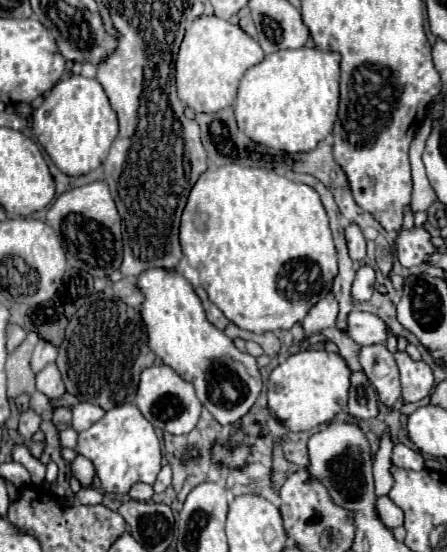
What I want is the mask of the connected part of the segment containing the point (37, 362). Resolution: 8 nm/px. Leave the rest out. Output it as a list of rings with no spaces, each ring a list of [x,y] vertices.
[[[40,339],[34,353],[32,353],[32,361],[30,361],[34,373],[42,371],[48,363],[54,363],[54,361],[56,361],[56,345]]]

